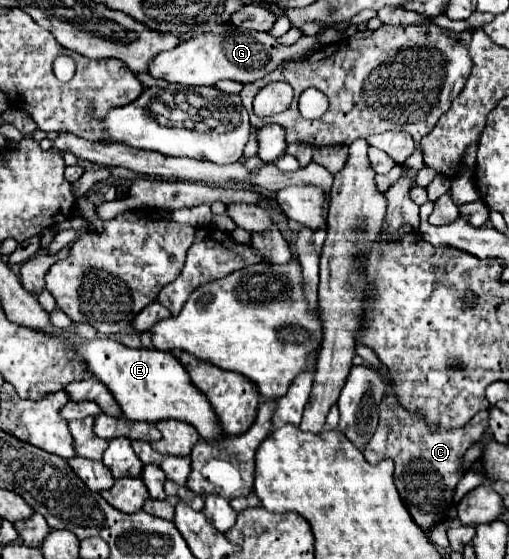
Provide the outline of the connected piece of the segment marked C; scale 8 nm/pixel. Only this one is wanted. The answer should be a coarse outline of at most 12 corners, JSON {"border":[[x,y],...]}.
{"border":[[393,395],[363,455],[395,461],[395,485],[427,531],[447,513],[461,457],[487,411],[431,431]]}

